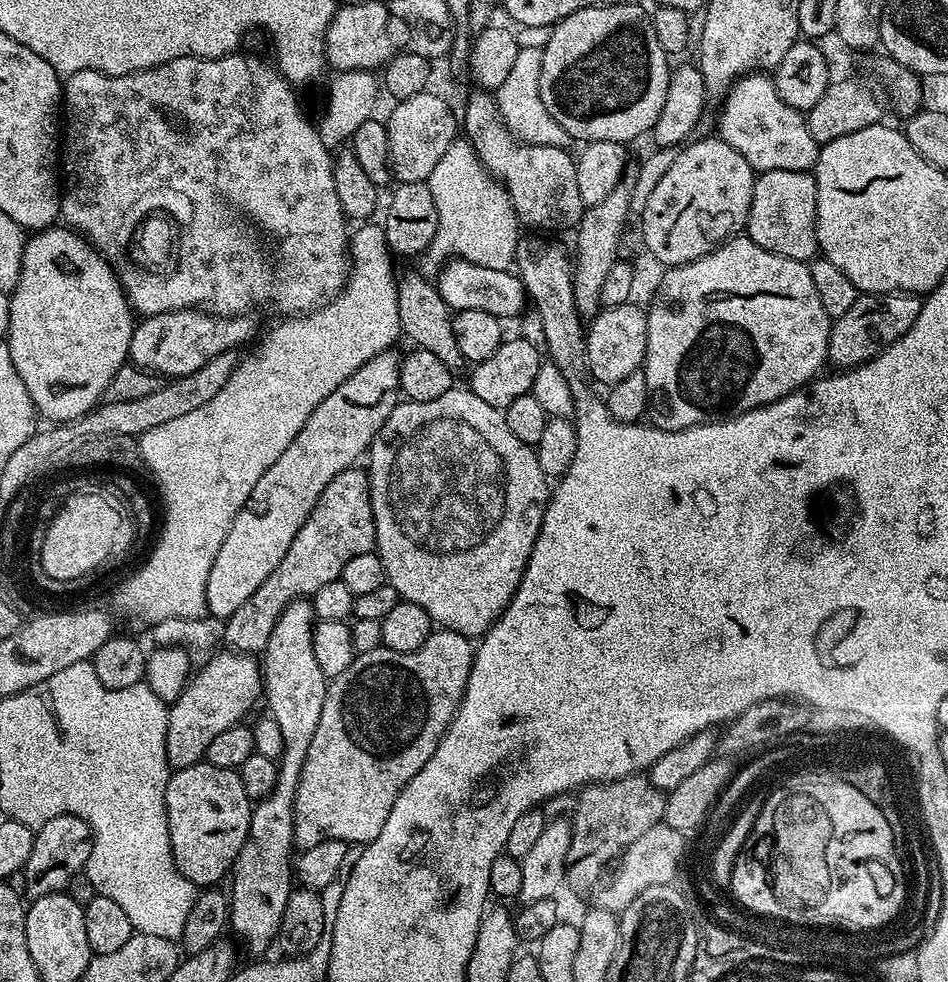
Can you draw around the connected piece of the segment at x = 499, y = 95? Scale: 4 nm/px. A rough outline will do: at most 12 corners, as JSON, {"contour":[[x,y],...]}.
{"contour":[[521,47],[494,92],[525,144],[571,149],[542,102],[541,49]]}

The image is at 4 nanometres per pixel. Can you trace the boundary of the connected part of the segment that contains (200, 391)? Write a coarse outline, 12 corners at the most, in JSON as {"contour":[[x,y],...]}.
{"contour":[[236,352],[126,402],[101,402],[103,434],[138,438],[206,406],[226,386]]}

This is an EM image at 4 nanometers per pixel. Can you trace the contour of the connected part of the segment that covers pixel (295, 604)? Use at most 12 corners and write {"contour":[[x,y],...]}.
{"contour":[[311,599],[282,610],[262,664],[282,730],[271,792],[230,873],[230,928],[273,947],[294,887],[294,798],[329,677]]}

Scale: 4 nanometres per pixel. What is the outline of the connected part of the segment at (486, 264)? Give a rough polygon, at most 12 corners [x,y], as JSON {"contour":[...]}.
{"contour":[[467,139],[426,183],[438,234],[426,253],[509,271],[522,225]]}

